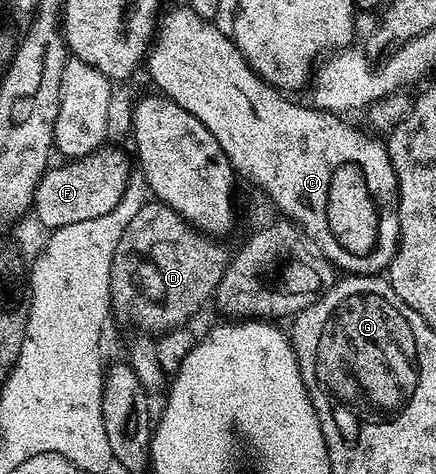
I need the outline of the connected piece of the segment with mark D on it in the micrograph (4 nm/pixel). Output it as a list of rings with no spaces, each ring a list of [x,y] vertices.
[[[147,202],[137,211],[128,228],[120,234],[120,242],[116,242],[110,275],[110,299],[113,307],[130,316],[132,323],[139,324],[139,329],[150,334],[163,334],[183,327],[201,310],[202,303],[213,297],[224,270],[230,265],[231,253],[226,253],[225,246],[218,240],[221,239],[189,224],[167,204]]]

